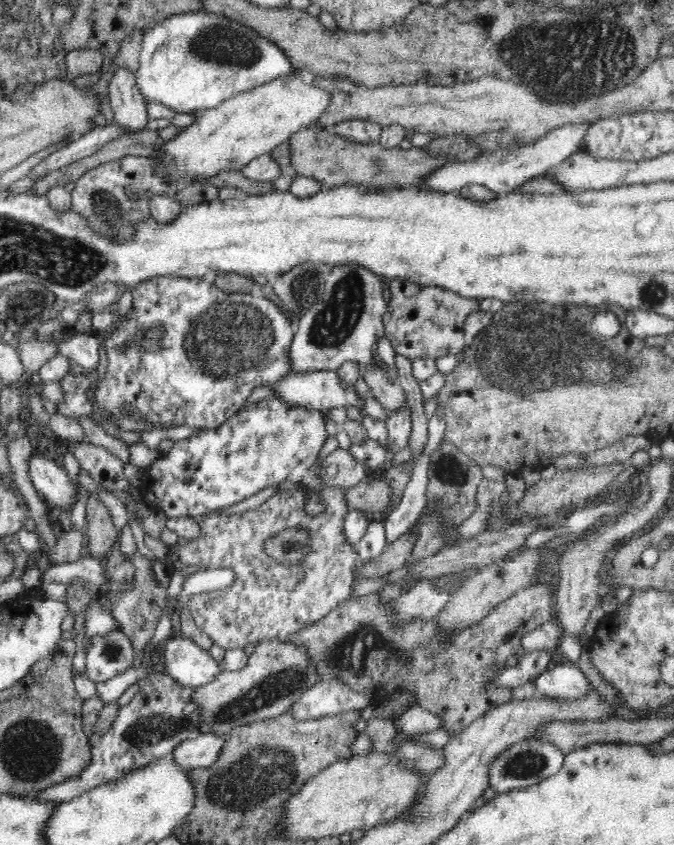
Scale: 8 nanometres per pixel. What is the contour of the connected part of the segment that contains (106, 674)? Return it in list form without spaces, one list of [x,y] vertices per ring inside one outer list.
[[[122,628],[102,637],[92,637],[84,646],[84,651],[86,674],[94,682],[106,682],[122,674],[136,660],[136,651],[132,647],[130,636]]]

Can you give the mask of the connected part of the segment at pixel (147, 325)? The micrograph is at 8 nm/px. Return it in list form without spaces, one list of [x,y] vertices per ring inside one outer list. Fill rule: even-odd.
[[[163,276],[144,283],[138,283],[130,291],[132,303],[136,306],[136,310],[130,312],[126,324],[120,326],[118,330],[114,330],[104,342],[104,346],[108,350],[110,364],[108,364],[108,374],[104,375],[104,380],[98,382],[98,390],[96,390],[96,404],[104,414],[116,414],[118,416],[120,414],[120,404],[132,404],[140,414],[144,414],[148,418],[147,421],[153,422],[155,426],[160,426],[160,424],[172,427],[186,425],[199,430],[216,429],[223,422],[226,422],[227,418],[238,412],[240,406],[248,400],[256,386],[260,386],[264,382],[278,382],[293,372],[293,358],[289,354],[293,342],[290,319],[288,319],[284,310],[264,296],[252,297],[248,293],[228,293],[215,287],[214,282],[208,282],[208,279],[174,278],[174,276]],[[152,330],[160,332],[158,349],[149,349],[147,347],[148,332]]]

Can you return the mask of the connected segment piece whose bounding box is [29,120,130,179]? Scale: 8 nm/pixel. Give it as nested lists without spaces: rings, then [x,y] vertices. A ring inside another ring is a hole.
[[[113,120],[109,126],[104,125],[96,128],[94,131],[85,134],[85,136],[74,139],[66,147],[52,152],[52,154],[46,156],[37,166],[30,169],[29,175],[34,178],[44,178],[46,174],[50,174],[54,170],[58,170],[95,154],[104,145],[126,134],[130,134],[130,131],[124,129],[124,127],[120,127],[116,123],[116,120]]]

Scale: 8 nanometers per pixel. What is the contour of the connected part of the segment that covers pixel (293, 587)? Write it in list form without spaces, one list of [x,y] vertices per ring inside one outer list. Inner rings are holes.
[[[336,486],[321,490],[321,500],[325,501],[325,511],[319,515],[308,515],[304,509],[306,491],[302,488],[278,490],[277,493],[253,510],[242,514],[226,515],[225,512],[214,512],[199,519],[200,536],[188,540],[186,544],[168,545],[166,564],[172,568],[172,573],[186,572],[186,568],[198,568],[198,572],[206,569],[228,568],[236,574],[232,586],[220,588],[213,592],[200,592],[193,596],[179,595],[183,604],[189,608],[194,624],[200,627],[209,642],[220,645],[224,649],[243,649],[246,644],[260,644],[266,640],[286,641],[288,636],[296,634],[318,620],[324,619],[334,608],[351,596],[355,561],[358,558],[356,546],[350,544],[343,535],[343,524],[349,510],[345,499],[345,489]],[[298,527],[308,529],[310,533],[309,556],[296,566],[286,567],[274,563],[272,557],[266,555],[263,544],[268,537],[279,533],[282,529]]]

